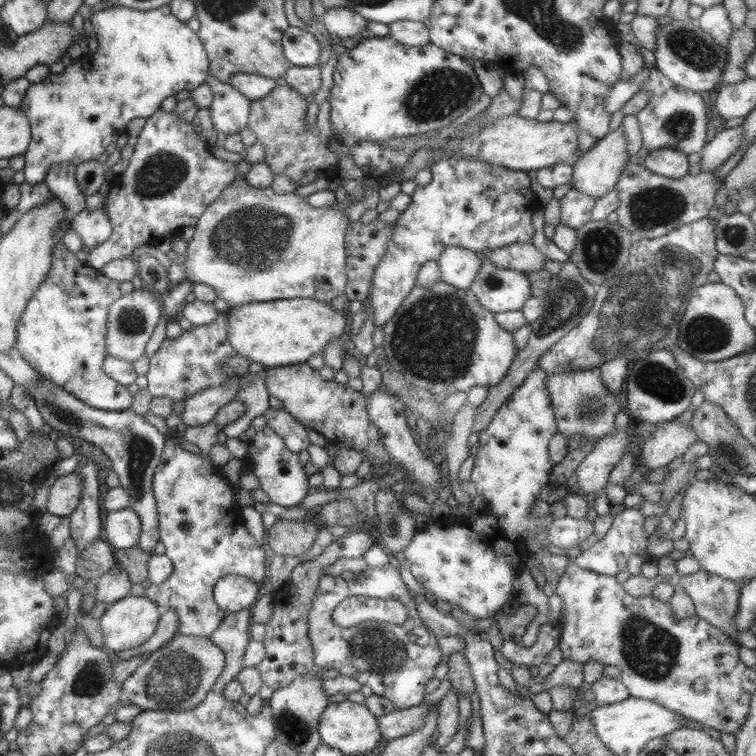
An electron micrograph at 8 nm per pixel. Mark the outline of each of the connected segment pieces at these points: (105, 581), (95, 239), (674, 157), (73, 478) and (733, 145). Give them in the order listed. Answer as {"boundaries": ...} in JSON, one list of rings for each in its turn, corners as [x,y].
{"boundaries":[[[[115,565],[96,580],[94,596],[96,603],[104,603],[109,607],[113,602],[130,595],[130,586],[127,574]]],[[[84,208],[72,215],[70,226],[79,235],[85,250],[95,248],[112,234],[112,227],[104,208]]],[[[677,150],[649,151],[647,156],[639,161],[647,171],[667,179],[677,180],[688,174],[687,158]]],[[[75,471],[58,476],[49,488],[46,512],[55,516],[69,516],[81,495],[81,478]]],[[[742,124],[736,128],[721,128],[700,151],[701,171],[711,173],[733,155],[742,140]]]]}

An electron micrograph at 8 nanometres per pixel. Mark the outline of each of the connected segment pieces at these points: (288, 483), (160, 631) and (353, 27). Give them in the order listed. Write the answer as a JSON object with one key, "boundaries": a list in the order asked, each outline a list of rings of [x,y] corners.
{"boundaries":[[[[266,426],[255,431],[255,435],[248,442],[245,458],[252,472],[259,482],[259,488],[267,494],[273,504],[279,506],[295,506],[310,491],[303,464],[297,459],[297,453],[289,452],[285,448],[280,436]]],[[[172,611],[161,612],[153,635],[144,644],[141,644],[141,647],[135,650],[123,650],[114,654],[112,658],[114,663],[128,660],[136,655],[149,655],[151,652],[158,650],[161,646],[164,646],[178,633],[176,618],[177,616]]],[[[346,6],[327,8],[322,15],[322,24],[329,34],[341,38],[357,38],[365,30],[368,20]]]]}

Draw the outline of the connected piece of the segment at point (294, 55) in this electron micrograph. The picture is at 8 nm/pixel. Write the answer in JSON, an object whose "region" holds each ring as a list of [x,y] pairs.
{"region":[[[288,26],[283,31],[281,46],[283,56],[293,66],[315,66],[318,64],[319,42],[310,30]]]}

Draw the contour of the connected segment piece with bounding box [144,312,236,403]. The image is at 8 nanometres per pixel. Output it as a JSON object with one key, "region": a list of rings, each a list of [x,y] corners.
{"region":[[[222,312],[213,322],[201,326],[191,326],[182,330],[177,337],[165,337],[158,349],[148,358],[148,372],[144,375],[147,380],[146,389],[152,397],[169,398],[173,403],[187,400],[191,394],[199,390],[221,386],[228,377],[222,374],[220,367],[229,356],[235,356],[235,349],[227,341],[227,313]]]}

